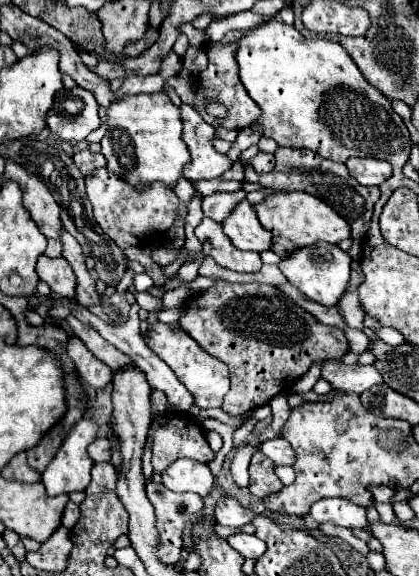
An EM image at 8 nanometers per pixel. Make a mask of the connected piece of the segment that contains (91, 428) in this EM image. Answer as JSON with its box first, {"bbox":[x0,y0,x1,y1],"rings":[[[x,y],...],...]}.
{"bbox":[43,417,97,497],"rings":[[[83,417],[81,421],[77,421],[71,431],[67,433],[67,437],[63,439],[59,451],[55,453],[53,461],[47,465],[47,469],[43,471],[43,485],[47,489],[47,493],[51,497],[55,495],[61,495],[61,493],[71,493],[71,491],[85,491],[89,481],[91,481],[91,467],[93,467],[93,459],[89,457],[87,453],[87,445],[95,439],[97,435],[97,425],[89,419],[89,417]]]}

